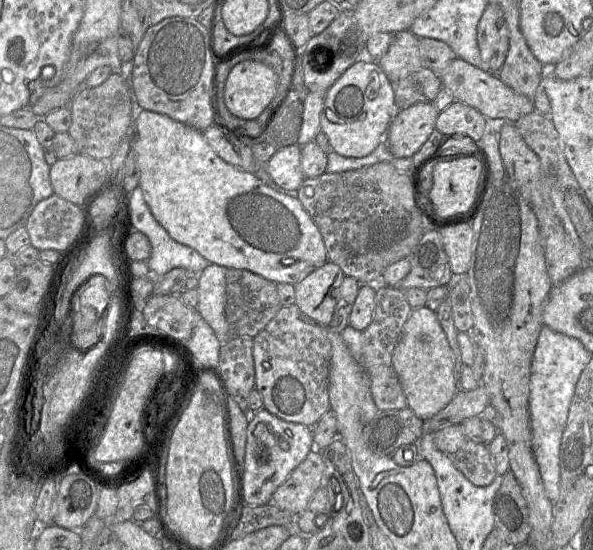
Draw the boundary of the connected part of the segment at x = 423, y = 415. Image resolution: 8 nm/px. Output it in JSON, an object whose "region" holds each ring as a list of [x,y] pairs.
{"region":[[[426,306],[412,309],[394,349],[392,363],[408,408],[422,421],[443,410],[458,392],[453,374],[453,352],[435,311]]]}

